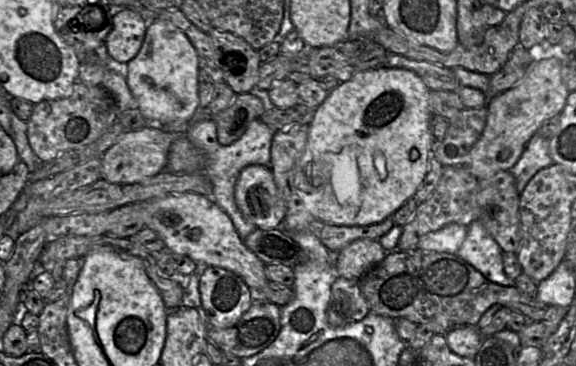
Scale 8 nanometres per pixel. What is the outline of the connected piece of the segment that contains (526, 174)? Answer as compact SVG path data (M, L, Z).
M536 132L527 143L518 161L509 170L515 178L517 192L521 194L538 171L553 163L549 153L549 139Z

